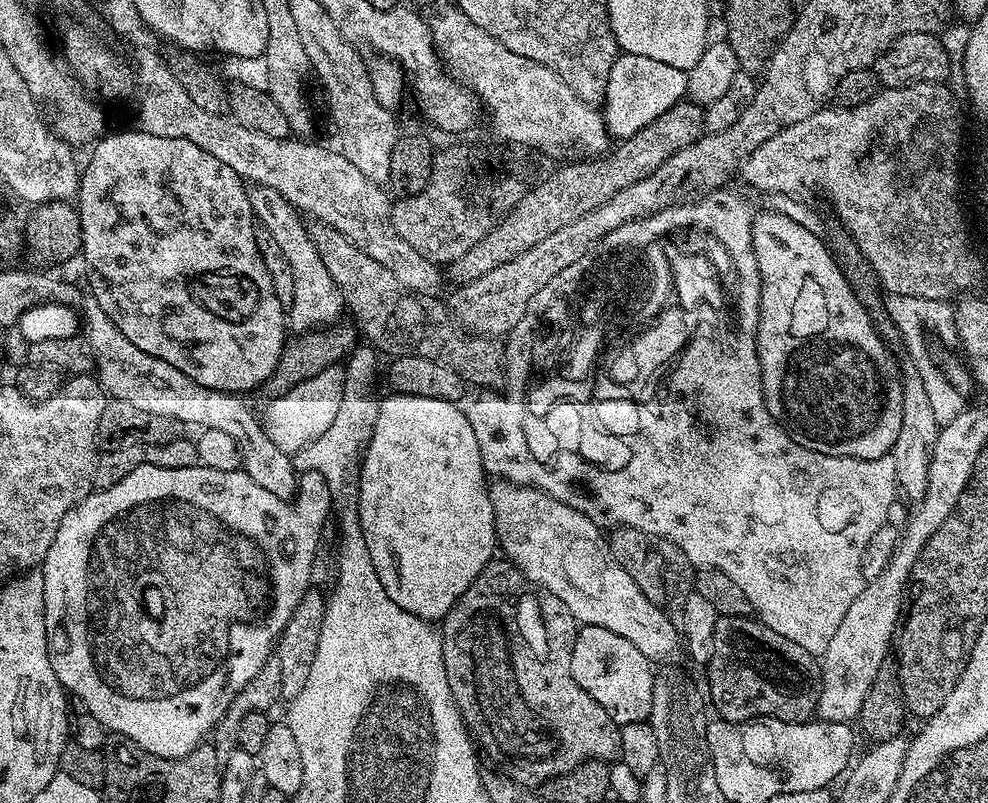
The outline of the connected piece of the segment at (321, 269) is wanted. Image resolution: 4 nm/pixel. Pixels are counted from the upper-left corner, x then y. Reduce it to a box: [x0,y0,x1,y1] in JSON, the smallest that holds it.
[250,184,346,334]

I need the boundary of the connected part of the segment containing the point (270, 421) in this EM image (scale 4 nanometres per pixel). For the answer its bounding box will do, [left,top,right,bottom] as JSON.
[262,366,344,453]

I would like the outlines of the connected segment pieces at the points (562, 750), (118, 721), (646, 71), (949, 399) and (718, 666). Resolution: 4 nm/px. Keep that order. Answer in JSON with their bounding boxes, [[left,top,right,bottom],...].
[[440,558,620,786],[42,464,335,760],[602,53,688,140],[888,295,966,426],[708,616,821,723]]

